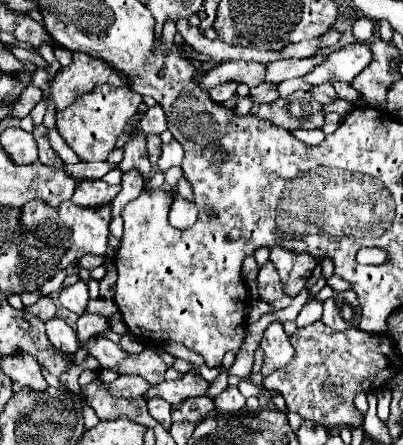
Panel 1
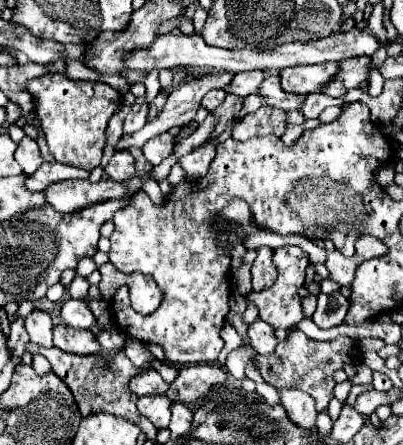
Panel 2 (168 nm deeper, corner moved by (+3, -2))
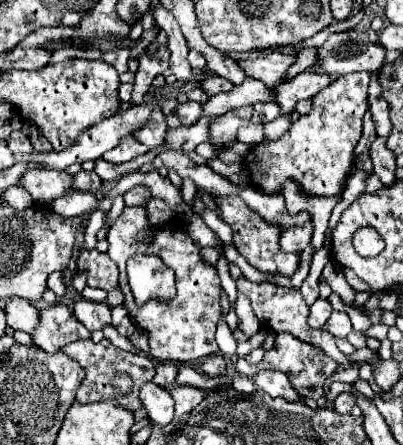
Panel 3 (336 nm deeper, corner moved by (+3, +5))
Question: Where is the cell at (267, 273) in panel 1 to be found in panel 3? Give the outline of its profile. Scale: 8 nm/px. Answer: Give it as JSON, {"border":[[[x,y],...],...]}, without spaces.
{"border":[[[223,196],[215,198],[223,212],[223,220],[233,228],[233,242],[239,250],[239,254],[257,270],[269,272],[269,274],[283,274],[283,276],[293,276],[297,268],[297,256],[295,254],[283,254],[279,250],[279,234],[281,230],[277,226],[267,224],[263,218],[259,218],[257,212],[253,212],[239,196]]]}

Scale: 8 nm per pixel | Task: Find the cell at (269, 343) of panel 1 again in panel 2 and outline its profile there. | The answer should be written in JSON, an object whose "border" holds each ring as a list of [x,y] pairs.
{"border":[[[255,319],[249,325],[249,341],[251,347],[259,353],[259,355],[269,355],[275,351],[277,347],[277,339],[273,335],[273,327],[261,323],[261,319]]]}

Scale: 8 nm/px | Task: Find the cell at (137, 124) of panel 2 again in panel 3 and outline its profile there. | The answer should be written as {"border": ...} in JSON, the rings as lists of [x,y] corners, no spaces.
{"border":[[[167,46],[161,48],[151,48],[149,56],[143,56],[139,62],[139,72],[135,74],[135,84],[133,84],[133,94],[131,102],[141,104],[143,98],[147,96],[151,82],[157,74],[163,74],[169,68],[169,50]]]}

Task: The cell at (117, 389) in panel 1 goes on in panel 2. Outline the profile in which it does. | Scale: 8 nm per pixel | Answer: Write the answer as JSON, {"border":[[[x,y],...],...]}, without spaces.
{"border":[[[143,369],[141,375],[137,375],[137,379],[133,379],[131,383],[133,393],[141,395],[163,395],[169,389],[169,383],[161,379],[161,375],[155,369]]]}

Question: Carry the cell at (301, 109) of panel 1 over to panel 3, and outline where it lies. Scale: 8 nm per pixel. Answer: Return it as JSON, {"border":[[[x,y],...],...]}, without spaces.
{"border":[[[243,106],[235,108],[223,116],[219,116],[211,126],[211,142],[213,144],[227,144],[237,136],[237,130],[241,126],[249,126],[253,116],[253,106]]]}

